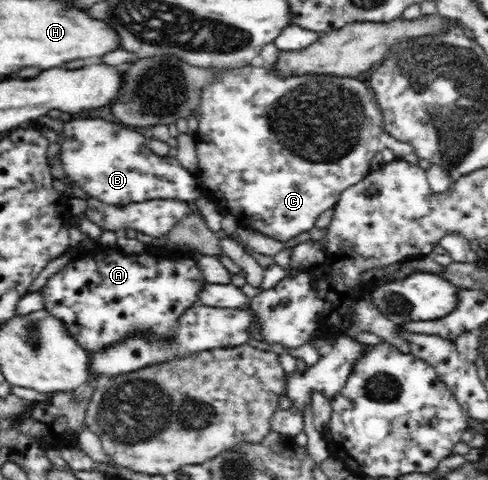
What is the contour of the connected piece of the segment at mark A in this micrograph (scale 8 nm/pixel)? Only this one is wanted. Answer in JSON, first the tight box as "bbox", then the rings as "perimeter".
{"bbox":[39,247,205,352],"perimeter":[[[91,247],[54,273],[39,290],[43,308],[75,333],[75,341],[85,352],[103,351],[125,341],[133,331],[141,331],[151,339],[171,339],[176,333],[177,318],[196,303],[201,304],[200,293],[205,284],[203,272],[195,260],[187,257],[150,256],[147,250],[138,254],[121,251],[119,247]]]}

